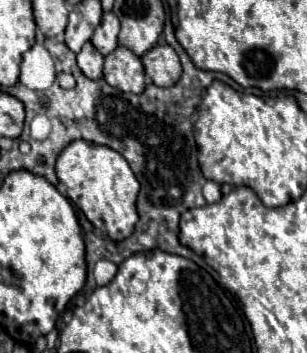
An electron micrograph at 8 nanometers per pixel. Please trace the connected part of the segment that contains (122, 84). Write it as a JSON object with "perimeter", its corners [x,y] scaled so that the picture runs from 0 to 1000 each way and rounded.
{"perimeter":[[[378,133],[339,161],[339,224],[404,263],[463,263],[476,246],[463,173],[410,133]]]}

